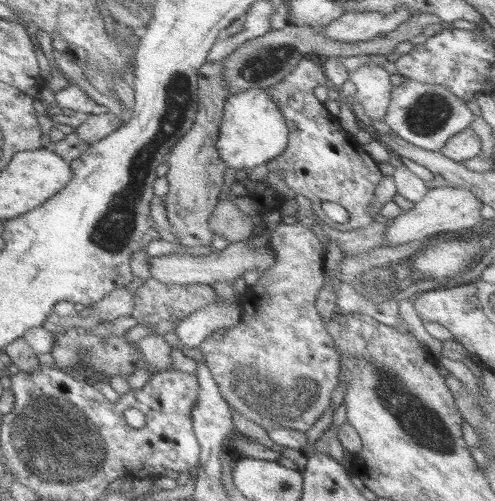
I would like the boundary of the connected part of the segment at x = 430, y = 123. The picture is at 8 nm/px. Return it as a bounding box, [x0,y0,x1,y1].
[382,78,474,152]

